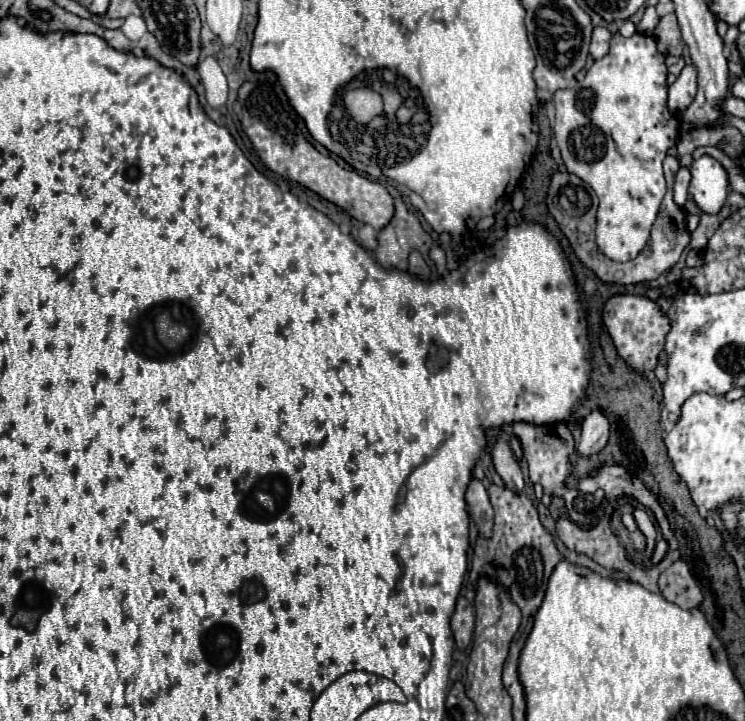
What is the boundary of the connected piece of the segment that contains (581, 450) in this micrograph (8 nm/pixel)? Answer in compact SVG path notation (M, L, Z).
M598 410L588 414L582 422L582 436L580 436L580 442L578 442L578 454L580 456L598 454L606 446L608 434L610 434L608 418Z

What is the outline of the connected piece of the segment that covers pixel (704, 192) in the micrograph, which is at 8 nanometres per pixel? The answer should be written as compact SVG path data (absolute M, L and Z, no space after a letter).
M700 156L690 166L690 196L706 214L718 214L728 196L728 172L712 156Z

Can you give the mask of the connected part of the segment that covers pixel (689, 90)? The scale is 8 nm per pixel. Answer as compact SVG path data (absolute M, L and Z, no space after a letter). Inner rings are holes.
M686 64L678 80L668 88L668 108L672 114L680 116L696 96L696 68Z

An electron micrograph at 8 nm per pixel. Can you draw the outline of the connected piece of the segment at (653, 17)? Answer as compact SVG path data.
M648 6L646 8L646 12L644 12L644 16L642 16L642 20L640 20L640 24L638 24L638 32L640 34L652 34L652 30L656 28L656 24L658 24L658 14L656 14L656 10L652 8L652 6Z

